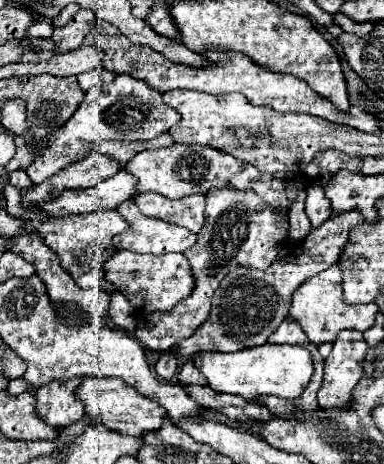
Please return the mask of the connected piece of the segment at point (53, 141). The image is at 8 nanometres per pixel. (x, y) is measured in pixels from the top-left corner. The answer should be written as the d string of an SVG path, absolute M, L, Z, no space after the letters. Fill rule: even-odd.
M117 75L111 85L93 87L85 93L81 107L61 129L57 129L49 137L49 143L45 145L43 153L37 155L37 159L29 165L27 175L31 177L33 183L41 183L43 179L65 169L71 161L79 161L87 157L91 145L95 143L109 141L109 139L119 139L119 141L153 139L157 135L167 133L171 125L175 125L177 121L179 121L179 113L163 103L159 91L147 87L147 83L143 81L131 79L129 75Z

